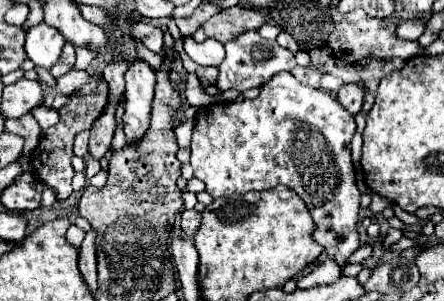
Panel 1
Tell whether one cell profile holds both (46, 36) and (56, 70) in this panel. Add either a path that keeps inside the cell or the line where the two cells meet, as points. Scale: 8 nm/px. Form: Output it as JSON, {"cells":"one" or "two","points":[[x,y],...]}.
{"cells":"two","points":[[50,70],[51,67],[53,67],[53,65],[55,65],[55,63],[57,63],[57,61],[59,60],[63,47],[66,45],[66,42]]}

